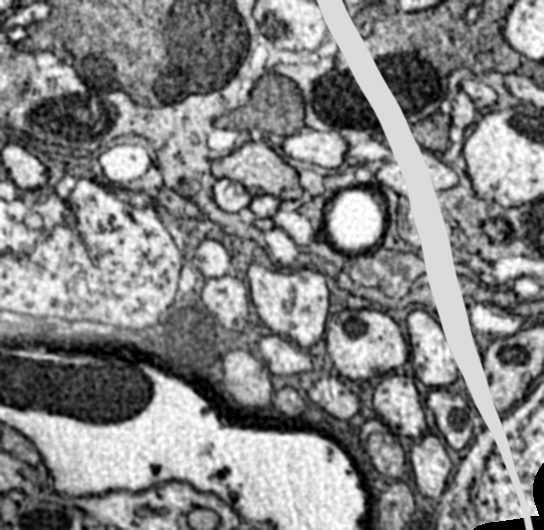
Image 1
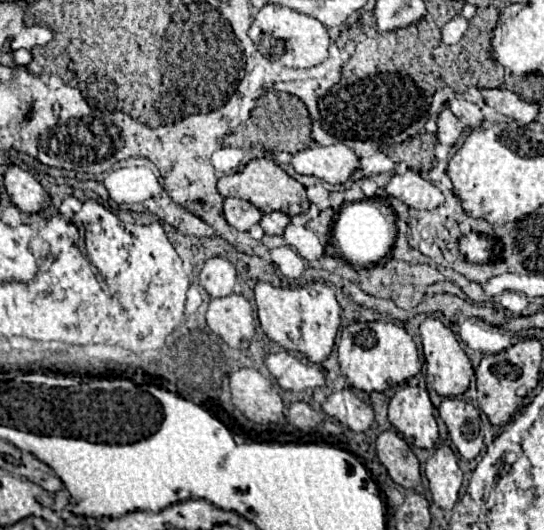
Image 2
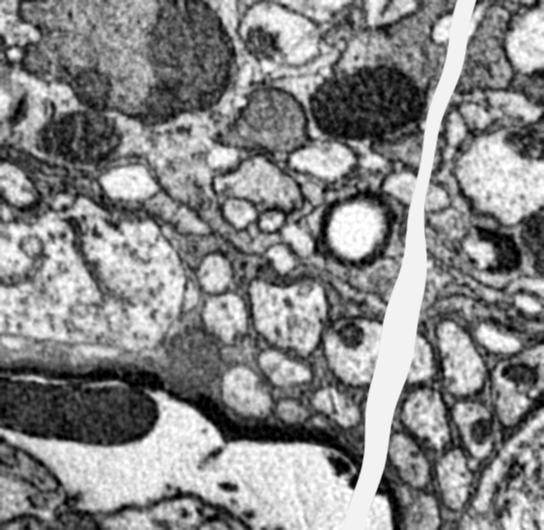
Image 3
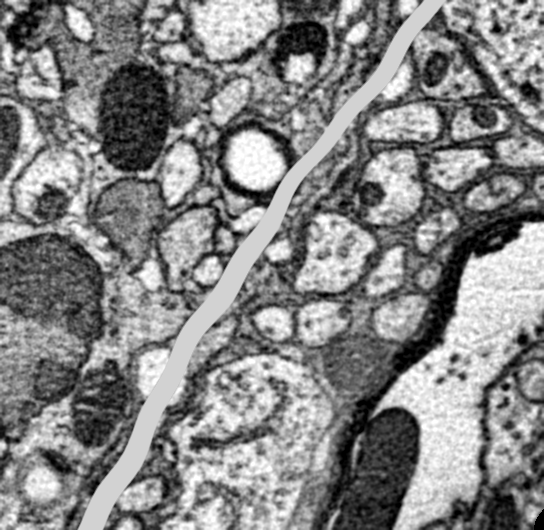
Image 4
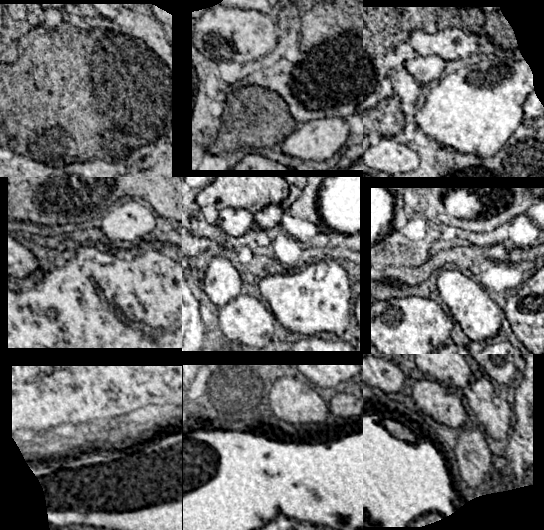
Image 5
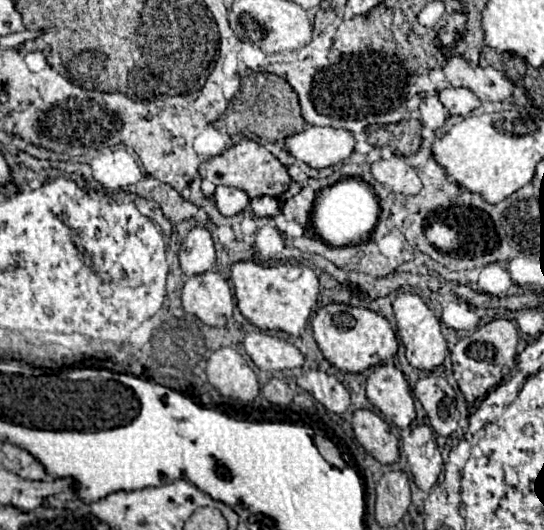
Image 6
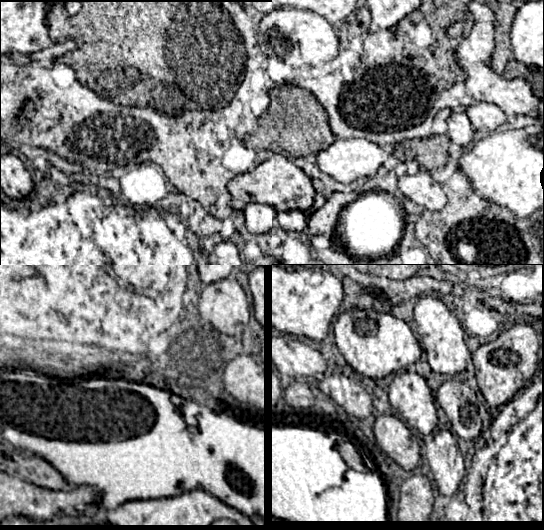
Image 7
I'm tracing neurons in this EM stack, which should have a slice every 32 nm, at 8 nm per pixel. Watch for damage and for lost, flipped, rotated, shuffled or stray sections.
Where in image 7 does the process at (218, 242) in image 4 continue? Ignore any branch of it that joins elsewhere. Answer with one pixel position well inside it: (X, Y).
(291, 221)

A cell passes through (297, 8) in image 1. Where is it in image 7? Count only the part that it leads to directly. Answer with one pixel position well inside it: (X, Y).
(301, 38)

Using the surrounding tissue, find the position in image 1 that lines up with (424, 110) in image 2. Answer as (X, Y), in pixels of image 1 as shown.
(441, 91)

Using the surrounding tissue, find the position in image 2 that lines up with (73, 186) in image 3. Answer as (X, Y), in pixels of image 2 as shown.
(80, 188)

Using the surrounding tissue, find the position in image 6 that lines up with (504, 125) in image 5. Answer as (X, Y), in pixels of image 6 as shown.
(513, 178)

